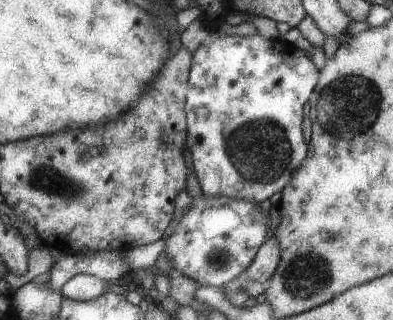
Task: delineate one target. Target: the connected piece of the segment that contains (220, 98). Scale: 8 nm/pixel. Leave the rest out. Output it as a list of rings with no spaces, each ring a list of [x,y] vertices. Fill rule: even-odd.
[[[216,29],[213,35],[208,35],[192,55],[190,88],[188,89],[188,100],[186,102],[186,113],[188,115],[188,140],[187,148],[192,156],[192,164],[195,165],[195,173],[198,177],[202,192],[207,197],[230,197],[231,199],[246,199],[251,203],[260,204],[269,199],[275,192],[281,192],[290,184],[295,170],[301,165],[300,162],[306,158],[306,139],[302,138],[302,118],[305,118],[304,104],[309,100],[308,94],[314,96],[314,86],[319,84],[318,70],[312,64],[310,56],[306,58],[306,52],[300,47],[292,45],[283,39],[263,38],[256,36],[219,35]]]

